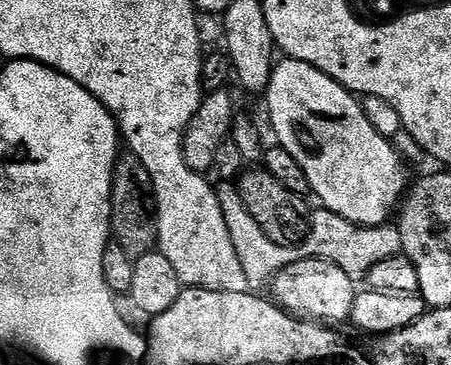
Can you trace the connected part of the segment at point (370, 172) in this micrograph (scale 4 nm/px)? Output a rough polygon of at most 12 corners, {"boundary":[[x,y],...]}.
{"boundary":[[274,64],[271,127],[332,216],[396,214],[408,168],[362,102]]}

